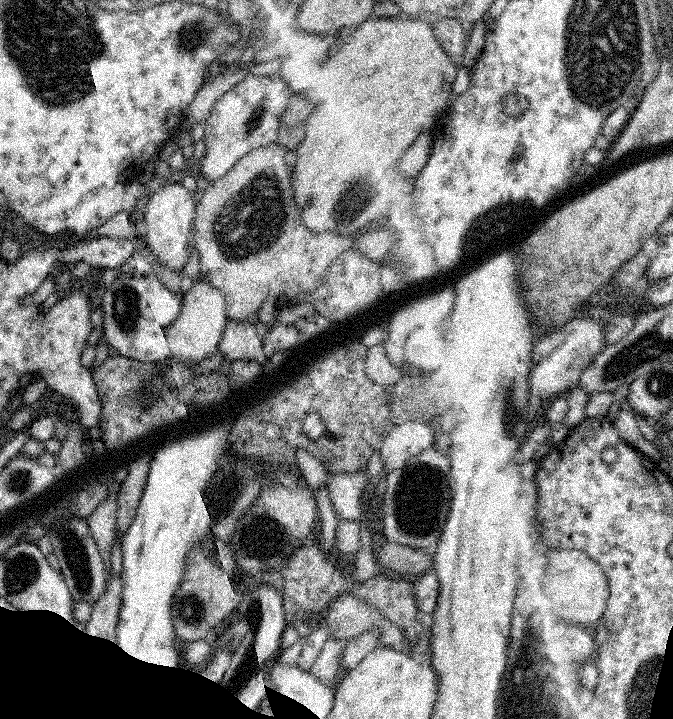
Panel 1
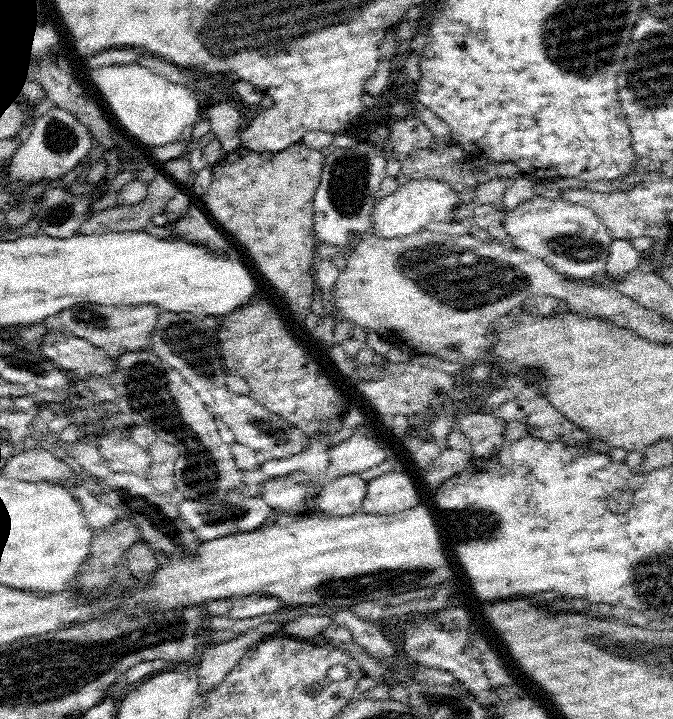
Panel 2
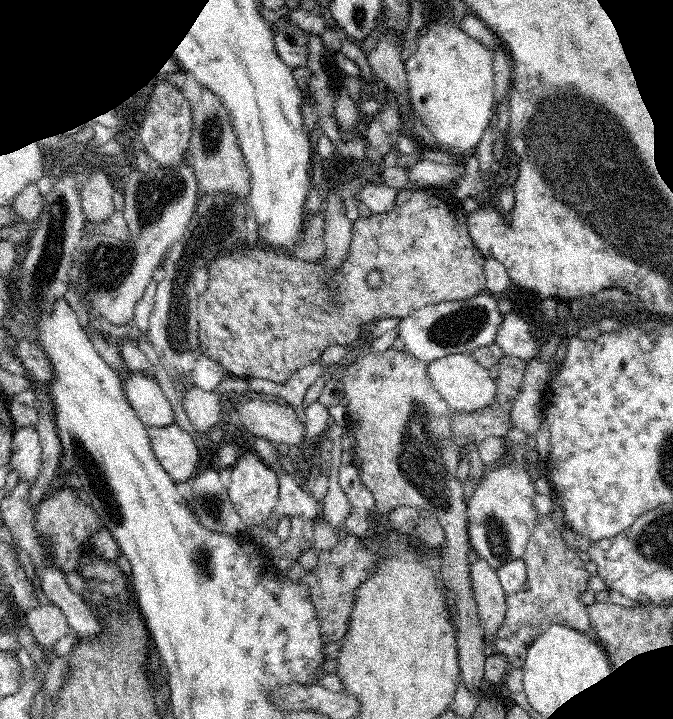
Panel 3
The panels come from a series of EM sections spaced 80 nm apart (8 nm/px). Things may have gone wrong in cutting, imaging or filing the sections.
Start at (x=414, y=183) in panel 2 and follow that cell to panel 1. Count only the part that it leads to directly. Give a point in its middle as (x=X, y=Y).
(x=168, y=214)

